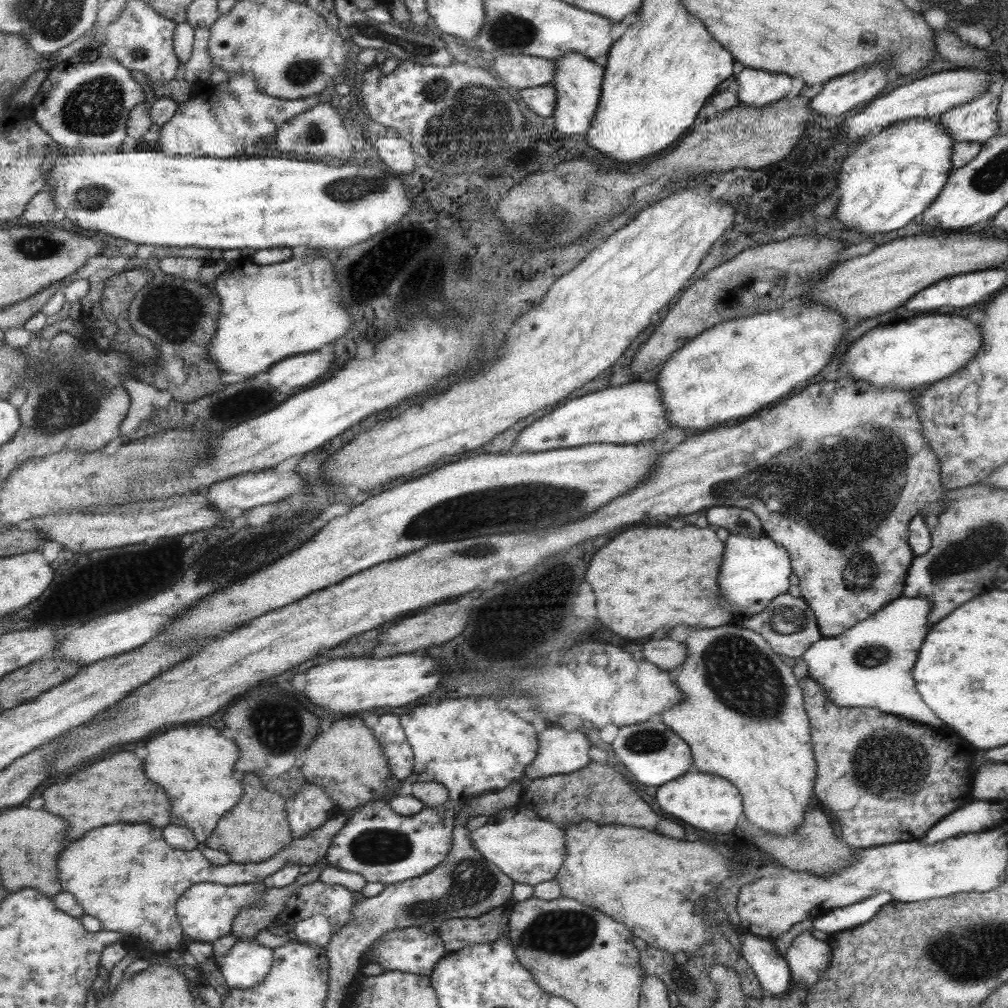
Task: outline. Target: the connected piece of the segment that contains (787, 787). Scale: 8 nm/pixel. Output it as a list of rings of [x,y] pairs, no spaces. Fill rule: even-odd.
[[[737,625],[719,626],[719,628],[703,628],[699,632],[693,632],[687,640],[687,646],[691,646],[691,650],[686,650],[686,660],[684,664],[679,666],[677,671],[679,674],[672,674],[676,687],[679,687],[684,694],[684,700],[664,712],[661,712],[658,719],[670,727],[674,734],[683,739],[683,743],[690,746],[690,754],[694,755],[694,767],[699,773],[718,775],[721,778],[727,778],[727,782],[731,782],[743,796],[743,816],[747,822],[753,826],[772,832],[779,836],[787,836],[798,830],[798,826],[802,826],[804,822],[805,810],[809,808],[811,800],[813,800],[813,780],[815,780],[815,760],[813,760],[813,752],[811,752],[811,742],[809,742],[809,720],[805,713],[804,698],[802,687],[797,686],[797,680],[791,674],[791,668],[787,664],[783,664],[778,654],[775,654],[772,648],[766,643],[766,639],[755,631]]]

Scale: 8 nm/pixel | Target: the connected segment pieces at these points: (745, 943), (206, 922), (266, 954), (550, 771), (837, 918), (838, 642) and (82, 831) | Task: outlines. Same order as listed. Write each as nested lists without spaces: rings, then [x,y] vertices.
[[[739,932],[738,941],[741,942],[741,952],[746,962],[757,975],[758,983],[765,995],[777,998],[789,988],[789,972],[786,960],[779,958],[769,944],[769,938],[755,936],[749,932]]]
[[[261,881],[229,886],[214,882],[200,882],[191,885],[178,898],[176,905],[176,914],[180,920],[186,940],[212,943],[217,938],[221,938],[221,936],[229,935],[238,910],[242,910],[244,906],[256,902],[266,889],[266,886]]]
[[[254,939],[237,940],[229,946],[229,952],[213,957],[228,987],[245,990],[258,985],[270,972],[273,950],[259,946]]]
[[[551,723],[538,734],[535,761],[523,776],[527,780],[545,778],[555,774],[570,774],[583,769],[589,762],[589,742],[581,731],[551,728]]]
[[[880,892],[866,900],[843,908],[828,909],[825,913],[812,917],[812,931],[818,936],[829,936],[869,922],[884,904],[891,901],[888,892]]]
[[[899,597],[895,602],[887,604],[877,613],[872,614],[869,618],[853,625],[846,632],[829,638],[822,637],[814,642],[805,653],[802,654],[801,660],[807,665],[808,675],[816,682],[823,686],[828,699],[835,702],[840,707],[852,708],[878,708],[880,711],[899,715],[904,718],[911,718],[913,721],[927,722],[927,726],[939,726],[943,728],[943,722],[923,704],[919,698],[917,690],[913,688],[913,664],[917,660],[921,642],[929,630],[927,626],[927,614],[931,610],[931,601],[927,597],[907,598]]]
[[[121,752],[109,760],[103,760],[63,784],[55,784],[45,792],[47,810],[67,818],[71,824],[71,840],[81,840],[87,832],[115,824],[115,822],[147,822],[153,826],[167,826],[171,802],[167,794],[143,774],[141,760],[131,752]]]

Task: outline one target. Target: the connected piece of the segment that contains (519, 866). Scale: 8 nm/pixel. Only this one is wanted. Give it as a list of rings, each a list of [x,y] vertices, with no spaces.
[[[521,806],[502,811],[497,820],[470,831],[470,837],[482,857],[494,863],[514,884],[535,886],[554,880],[565,861],[567,846],[563,829]]]

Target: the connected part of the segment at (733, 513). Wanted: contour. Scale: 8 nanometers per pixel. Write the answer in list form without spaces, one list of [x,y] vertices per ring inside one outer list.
[[[715,506],[707,512],[707,522],[731,534],[755,538],[764,534],[760,520],[750,510],[737,507]]]

